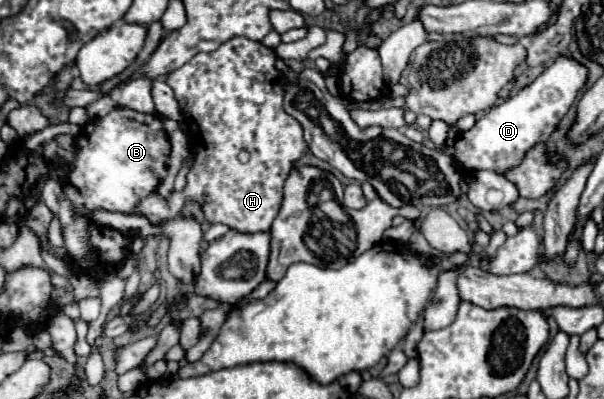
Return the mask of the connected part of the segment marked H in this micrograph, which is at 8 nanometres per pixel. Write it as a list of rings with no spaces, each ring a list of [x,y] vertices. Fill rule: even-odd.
[[[234,37],[216,51],[198,53],[166,77],[166,83],[176,93],[184,121],[188,113],[194,165],[184,191],[174,191],[170,197],[150,193],[134,211],[172,219],[180,215],[188,199],[194,199],[202,205],[210,223],[224,223],[242,233],[270,231],[282,205],[282,185],[294,163],[308,149],[302,137],[302,125],[282,109],[282,83],[286,79],[276,71],[274,63],[274,49],[252,39]],[[240,149],[250,153],[246,163],[238,159]]]

